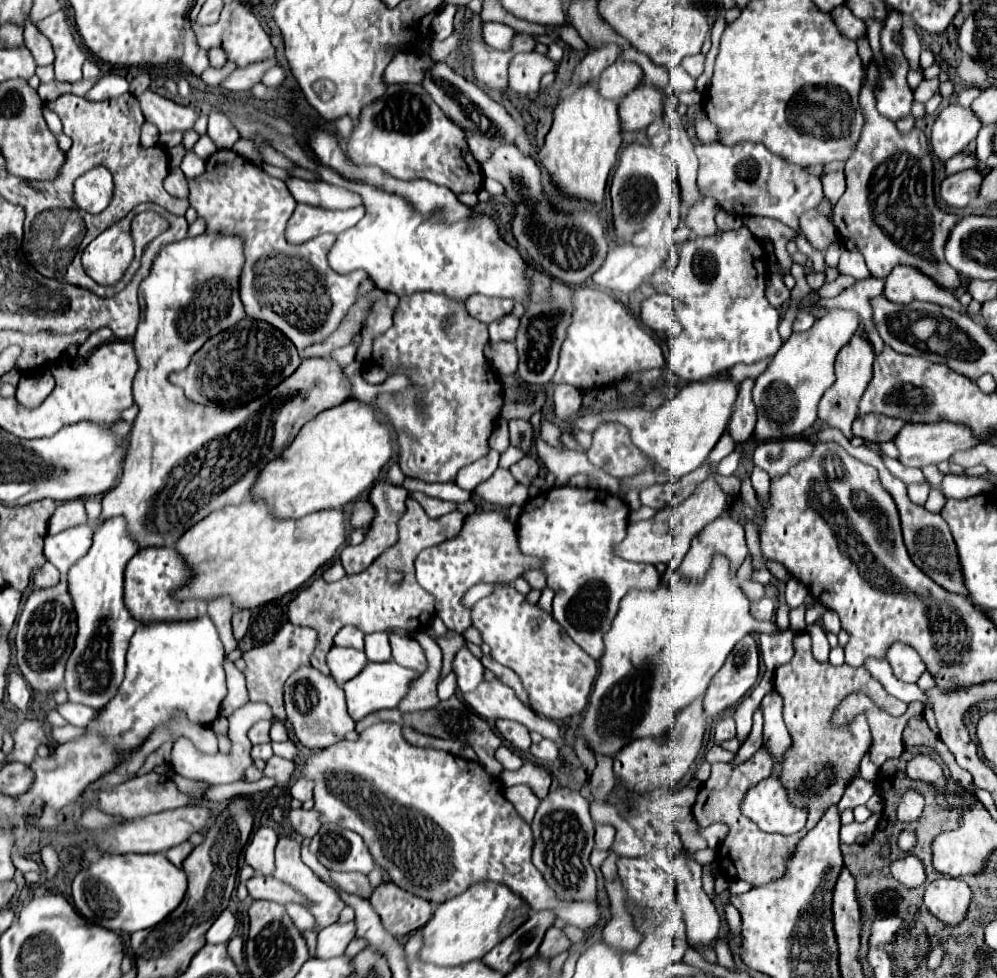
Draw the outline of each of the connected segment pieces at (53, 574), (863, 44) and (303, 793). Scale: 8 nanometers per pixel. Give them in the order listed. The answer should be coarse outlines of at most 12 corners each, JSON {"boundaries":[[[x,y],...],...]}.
{"boundaries":[[[51,563],[33,575],[33,583],[39,589],[59,583],[61,573]],[[855,41],[863,67],[865,79],[869,69],[873,51],[869,41]],[[297,779],[291,797],[311,797],[311,781]]]}

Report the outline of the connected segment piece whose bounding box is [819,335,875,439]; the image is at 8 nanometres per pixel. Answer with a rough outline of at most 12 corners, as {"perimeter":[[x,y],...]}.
{"perimeter":[[855,335],[837,355],[819,419],[847,439],[873,375],[873,347]]}

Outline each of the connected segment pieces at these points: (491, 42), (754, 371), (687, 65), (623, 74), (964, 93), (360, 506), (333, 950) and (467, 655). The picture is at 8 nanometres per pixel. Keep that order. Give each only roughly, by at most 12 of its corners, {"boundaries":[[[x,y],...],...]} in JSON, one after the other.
{"boundaries":[[[485,23],[483,37],[493,49],[509,49],[515,31],[503,23]],[[773,357],[754,364],[737,364],[727,375],[741,383],[756,379]],[[705,55],[683,59],[681,67],[697,79],[703,73]],[[617,61],[601,73],[599,93],[621,101],[643,81],[641,67]],[[963,87],[957,103],[969,107],[979,93],[979,87]],[[357,499],[351,525],[370,528],[376,511],[369,501]],[[333,923],[319,931],[315,955],[343,955],[355,923]],[[467,647],[457,653],[453,671],[461,693],[485,679],[483,663]]]}

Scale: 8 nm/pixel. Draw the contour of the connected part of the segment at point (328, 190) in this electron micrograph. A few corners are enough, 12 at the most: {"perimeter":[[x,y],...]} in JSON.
{"perimeter":[[289,177],[287,189],[299,203],[337,209],[357,207],[359,195],[323,183]]}

